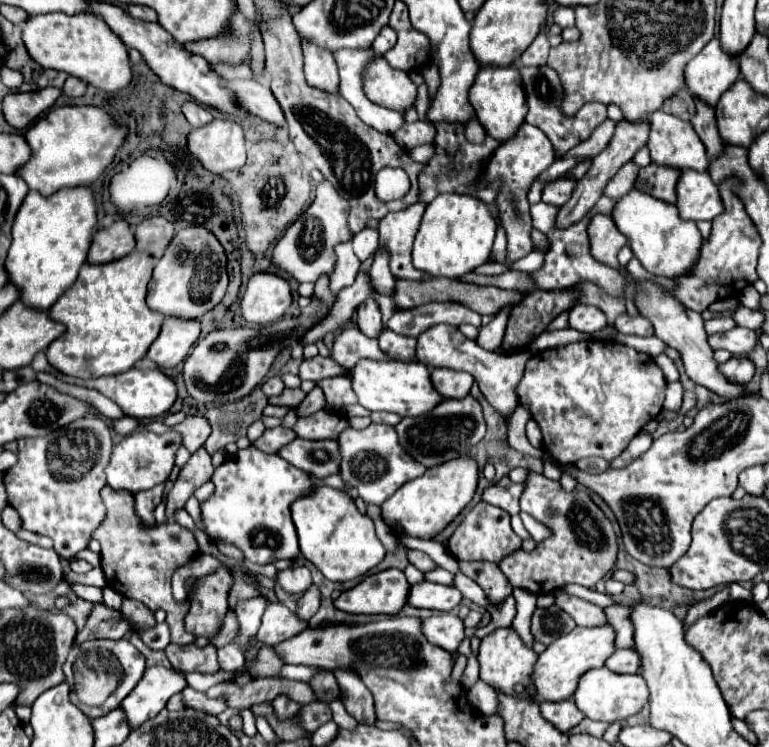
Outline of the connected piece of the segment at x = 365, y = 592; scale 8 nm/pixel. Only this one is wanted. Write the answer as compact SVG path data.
M390 568L366 576L356 588L342 592L334 606L350 614L396 616L406 606L408 592L410 584L404 572Z

